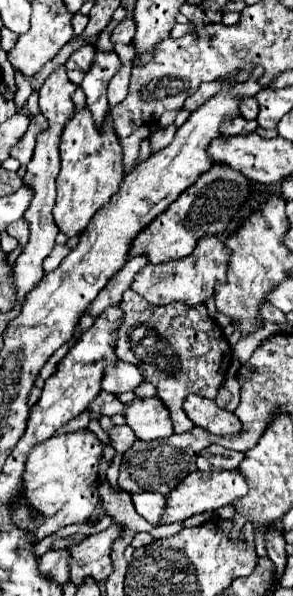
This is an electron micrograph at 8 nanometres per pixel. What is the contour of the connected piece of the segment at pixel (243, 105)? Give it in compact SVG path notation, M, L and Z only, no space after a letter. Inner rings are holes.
M244 97L240 101L240 115L244 119L254 119L258 115L258 103L252 97Z

